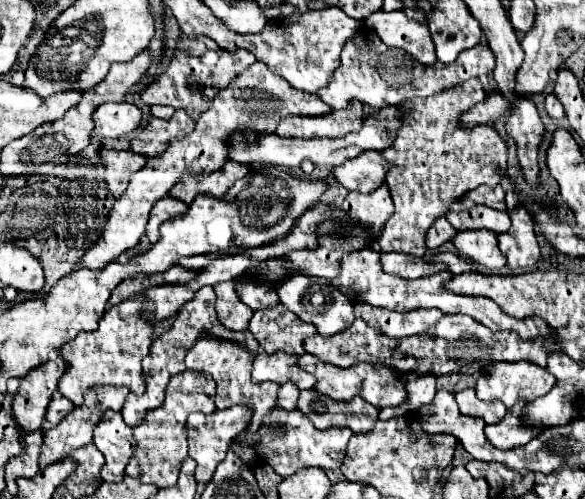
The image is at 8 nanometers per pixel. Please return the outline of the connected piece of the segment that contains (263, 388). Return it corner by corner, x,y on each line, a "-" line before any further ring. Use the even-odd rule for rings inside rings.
205,334
187,352
187,368
189,370
209,372
213,376
213,380
217,382
217,398
215,398
217,408
223,410
223,408
231,408
231,406
237,406
237,404
253,408
253,418
251,418
249,430
255,432
259,428
261,418
271,408
275,408
279,384
271,384
271,382
253,384
251,382
251,364
253,364
253,356
243,346
233,344
233,342
225,342
225,340
221,342
221,340
213,338
213,336
205,336

